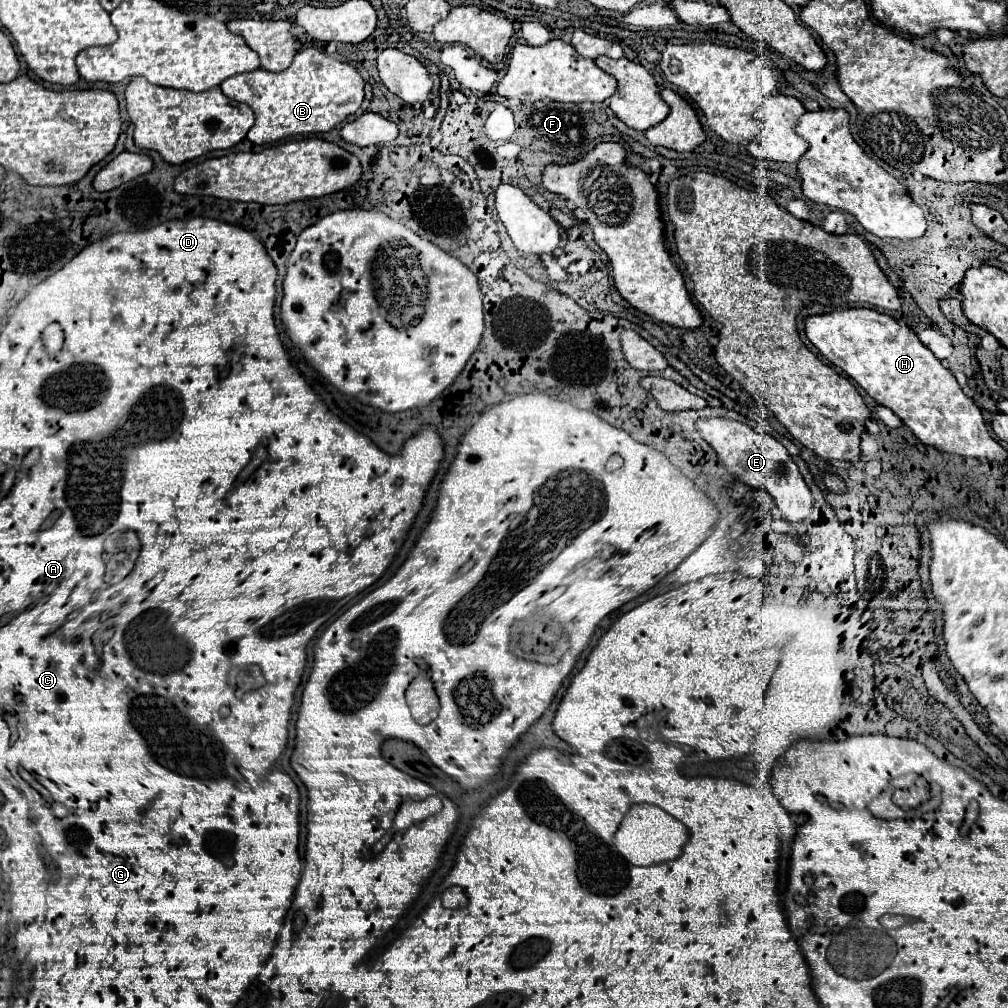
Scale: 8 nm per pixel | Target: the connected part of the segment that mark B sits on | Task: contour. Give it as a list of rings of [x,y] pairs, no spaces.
[[[309,47],[297,51],[293,63],[285,71],[271,73],[257,69],[233,75],[221,83],[221,89],[229,99],[247,103],[253,109],[255,125],[249,129],[247,139],[255,145],[265,145],[293,135],[331,131],[361,107],[363,85],[365,83],[355,67]]]

